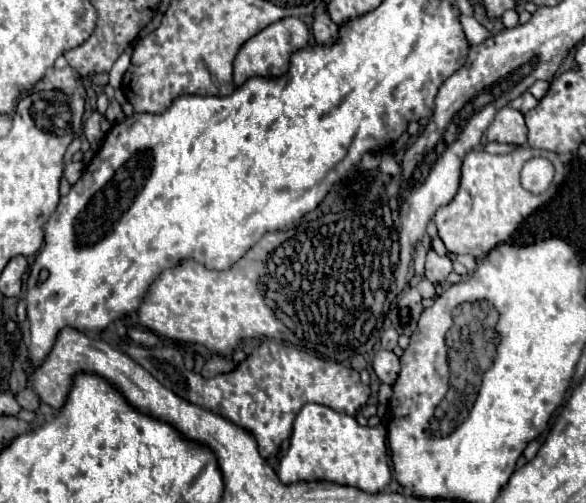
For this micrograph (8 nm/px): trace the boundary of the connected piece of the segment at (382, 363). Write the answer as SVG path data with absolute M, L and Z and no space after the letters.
M379 350L375 352L375 358L373 358L373 370L383 384L393 384L401 370L399 358L389 350Z

